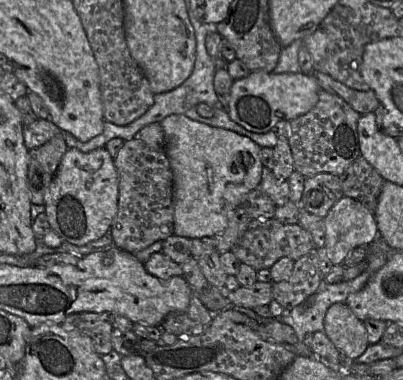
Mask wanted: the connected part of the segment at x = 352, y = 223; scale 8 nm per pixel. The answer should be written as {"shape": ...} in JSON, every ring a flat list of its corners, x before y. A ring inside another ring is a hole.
{"shape":[[343,196,323,218,325,223,325,247,334,265,343,265,354,248,370,245,379,235,374,212,361,202]]}

